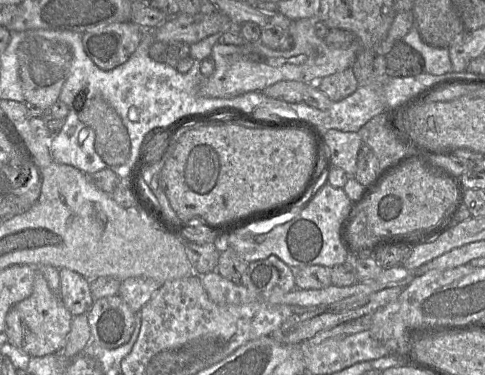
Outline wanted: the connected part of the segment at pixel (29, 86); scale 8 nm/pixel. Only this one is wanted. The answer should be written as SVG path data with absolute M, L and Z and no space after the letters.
M44 38L27 39L18 47L18 59L25 103L41 109L50 108L59 100L61 89L69 73L72 62L70 47L65 43Z

